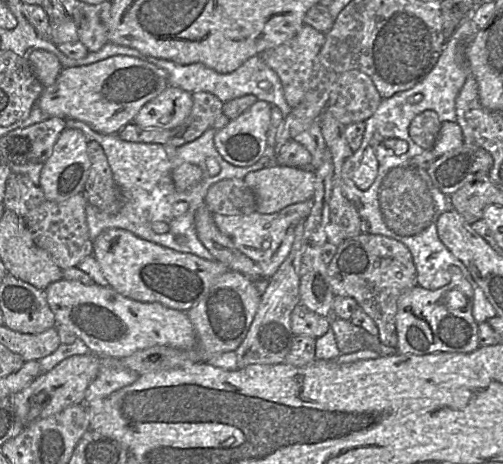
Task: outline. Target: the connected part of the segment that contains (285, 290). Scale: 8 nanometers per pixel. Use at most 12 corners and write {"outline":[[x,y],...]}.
{"outline":[[305,221],[267,279],[239,347],[238,369],[284,363],[300,304]]}

